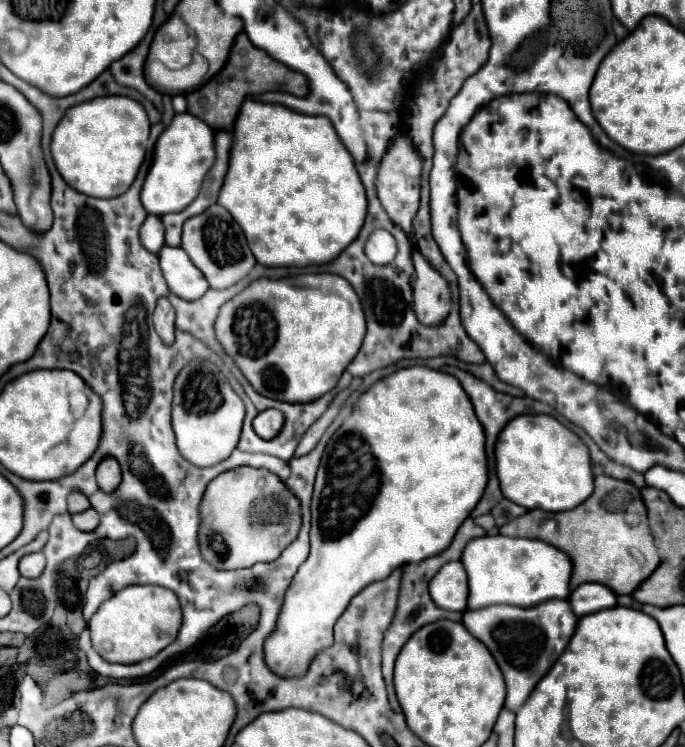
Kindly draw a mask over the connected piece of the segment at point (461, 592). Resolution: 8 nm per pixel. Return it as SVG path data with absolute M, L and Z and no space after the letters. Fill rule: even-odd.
M460 561L446 563L430 581L430 593L436 605L448 611L466 611L468 605L468 575Z

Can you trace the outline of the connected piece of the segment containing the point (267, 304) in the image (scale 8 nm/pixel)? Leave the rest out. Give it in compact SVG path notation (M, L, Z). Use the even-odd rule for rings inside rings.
M308 273L288 279L258 279L224 303L216 335L250 385L264 397L286 403L316 401L336 387L366 333L364 309L344 277Z

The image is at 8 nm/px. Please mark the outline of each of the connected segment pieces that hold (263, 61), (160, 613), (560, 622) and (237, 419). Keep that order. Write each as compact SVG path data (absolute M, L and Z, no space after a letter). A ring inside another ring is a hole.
M240 33L236 37L236 43L232 47L232 53L230 53L226 67L214 79L210 79L202 89L186 95L188 113L200 117L214 131L222 131L222 129L232 131L234 129L232 119L236 121L242 101L250 95L260 95L260 93L266 93L266 91L284 91L284 93L290 93L290 95L306 97L308 95L308 81L302 73L292 71L290 67L272 59L266 51L260 51L258 47L254 47L246 33Z
M132 585L104 601L88 623L94 649L110 663L136 663L160 653L180 631L182 609L170 589L154 585Z
M550 599L528 609L510 607L510 605L492 605L478 611L466 611L462 615L462 623L494 655L496 663L504 673L508 687L506 707L516 713L530 697L536 683L548 673L548 669L564 653L576 629L578 617L572 613L572 607L568 605L566 599Z
M194 359L190 361L176 377L174 383L174 405L172 405L172 427L176 433L176 445L184 459L194 463L196 467L212 467L230 457L236 449L242 421L246 415L244 401L232 389L226 375L212 361ZM206 363L206 365L196 365Z

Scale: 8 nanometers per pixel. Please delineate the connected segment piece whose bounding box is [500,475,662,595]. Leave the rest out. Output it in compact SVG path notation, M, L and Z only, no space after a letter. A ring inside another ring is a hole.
M600 475L596 477L594 493L576 509L562 513L534 509L500 527L500 533L508 537L540 539L562 549L574 563L570 589L592 581L610 587L616 595L630 595L642 581L646 581L654 573L654 569L662 561L654 545L648 521L640 521L638 525L628 523L628 515L640 511L646 511L646 507L636 485Z

